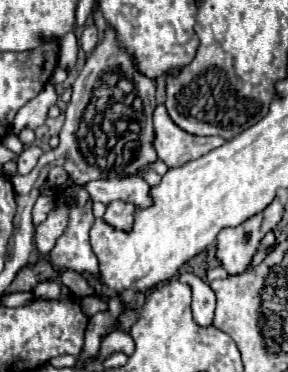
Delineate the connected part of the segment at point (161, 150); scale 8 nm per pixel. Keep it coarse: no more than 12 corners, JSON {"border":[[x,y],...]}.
{"border":[[156,106],[154,148],[168,168],[196,160],[228,142],[194,136]]}

